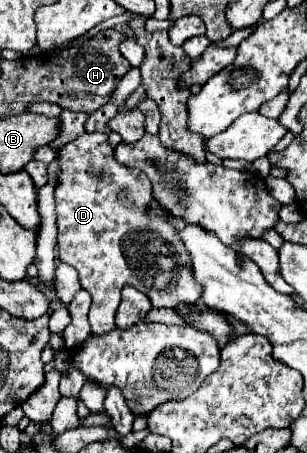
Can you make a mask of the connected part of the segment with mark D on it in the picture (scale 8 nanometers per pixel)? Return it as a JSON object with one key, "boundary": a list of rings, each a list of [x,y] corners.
{"boundary":[[[84,132],[60,150],[60,176],[56,186],[56,216],[58,216],[58,256],[62,262],[74,266],[80,274],[80,284],[92,296],[92,306],[88,320],[92,334],[104,334],[116,328],[114,314],[120,304],[122,286],[130,284],[140,290],[140,280],[152,286],[152,306],[154,308],[176,308],[178,304],[194,304],[202,288],[192,278],[192,264],[186,256],[182,242],[174,236],[174,228],[164,220],[146,214],[146,204],[152,196],[152,184],[138,178],[146,178],[136,168],[122,166],[114,158],[114,148],[108,142],[108,134],[88,134]]]}

